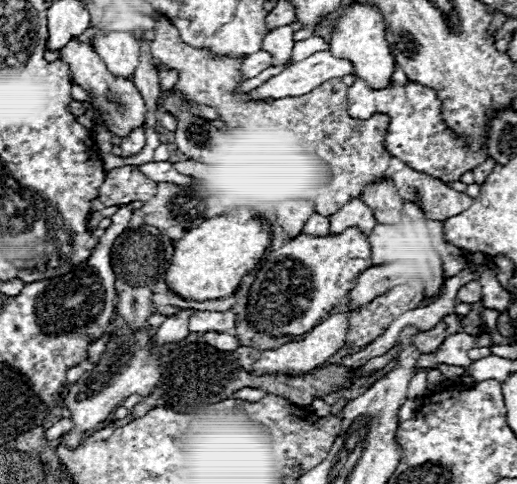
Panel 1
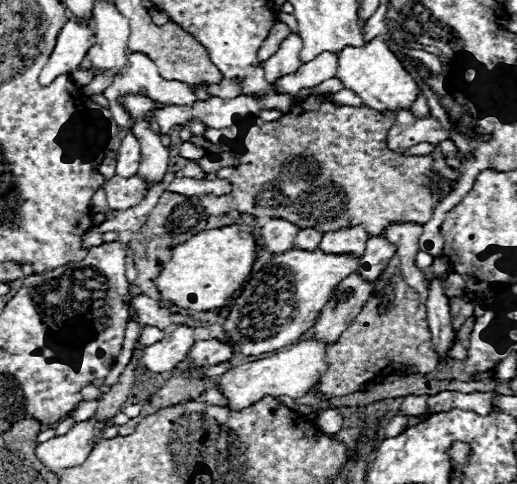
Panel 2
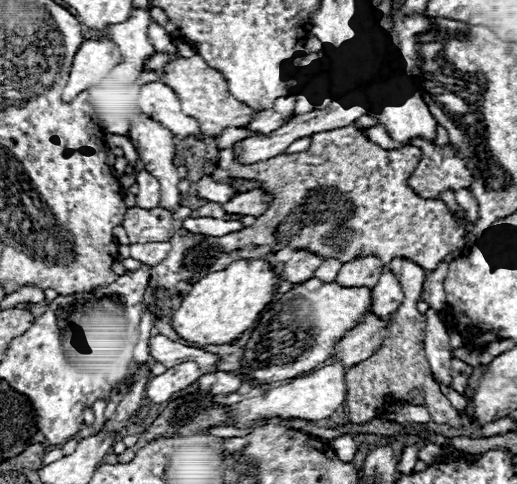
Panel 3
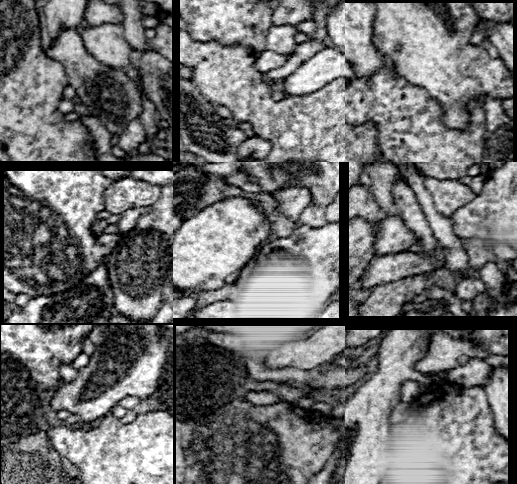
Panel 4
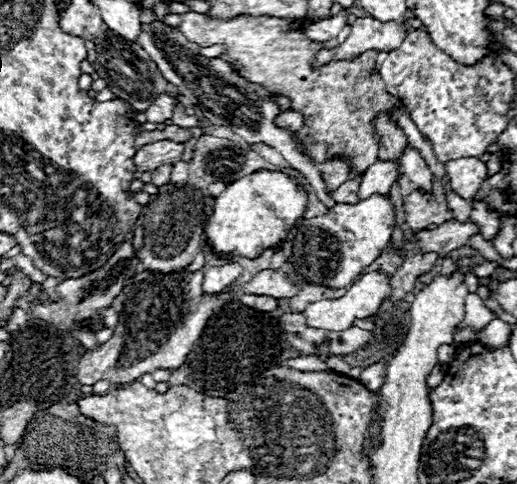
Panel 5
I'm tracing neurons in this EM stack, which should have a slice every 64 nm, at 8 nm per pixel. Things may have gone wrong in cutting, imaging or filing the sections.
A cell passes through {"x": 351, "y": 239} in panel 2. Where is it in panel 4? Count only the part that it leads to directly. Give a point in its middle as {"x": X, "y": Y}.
{"x": 359, "y": 203}

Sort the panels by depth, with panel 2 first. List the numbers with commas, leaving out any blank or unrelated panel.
2, 3, 1, 4, 5

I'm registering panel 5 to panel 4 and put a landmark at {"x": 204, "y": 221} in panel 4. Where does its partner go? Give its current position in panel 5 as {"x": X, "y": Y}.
{"x": 243, "y": 194}

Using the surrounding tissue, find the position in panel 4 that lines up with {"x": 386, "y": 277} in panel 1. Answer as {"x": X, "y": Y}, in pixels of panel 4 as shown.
{"x": 390, "y": 270}

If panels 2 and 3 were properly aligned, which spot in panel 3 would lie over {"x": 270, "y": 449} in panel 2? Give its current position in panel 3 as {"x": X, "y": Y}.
{"x": 278, "y": 476}

